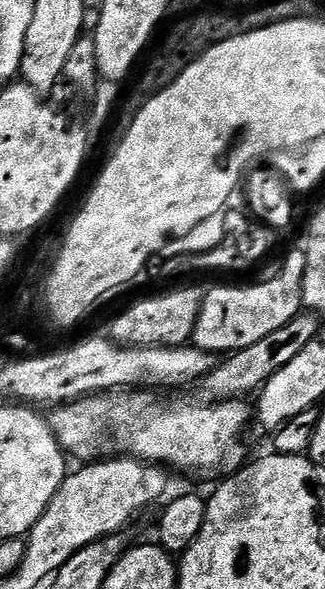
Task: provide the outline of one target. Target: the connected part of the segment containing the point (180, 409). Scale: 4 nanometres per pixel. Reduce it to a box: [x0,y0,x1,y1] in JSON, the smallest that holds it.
[49,390,253,474]

